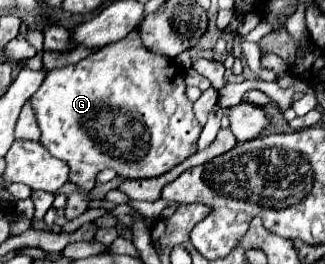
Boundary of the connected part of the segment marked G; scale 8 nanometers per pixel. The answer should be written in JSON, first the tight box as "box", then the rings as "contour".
{"box":[33,27,203,219],"contour":[[[139,27],[119,43],[103,47],[77,65],[51,69],[45,83],[33,95],[33,113],[41,131],[39,143],[57,159],[69,165],[69,181],[77,187],[67,195],[65,217],[75,219],[89,209],[89,193],[95,189],[95,175],[107,167],[125,179],[159,177],[197,153],[197,139],[203,125],[193,113],[193,103],[185,95],[185,71],[173,59],[151,53],[139,37]]]}

